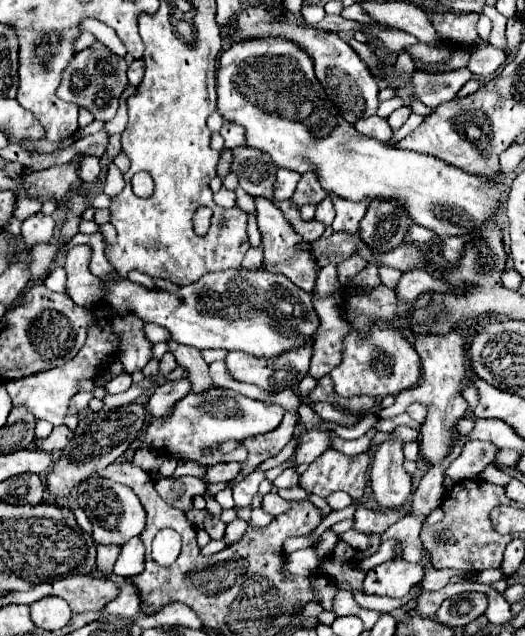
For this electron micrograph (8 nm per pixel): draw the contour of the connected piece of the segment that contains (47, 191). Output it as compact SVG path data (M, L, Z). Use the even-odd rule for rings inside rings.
M82 155L74 157L70 163L50 167L40 173L32 173L26 179L26 189L30 195L40 195L42 199L46 197L56 197L56 201L64 201L64 197L70 193L70 187L80 179L78 175L78 161Z

